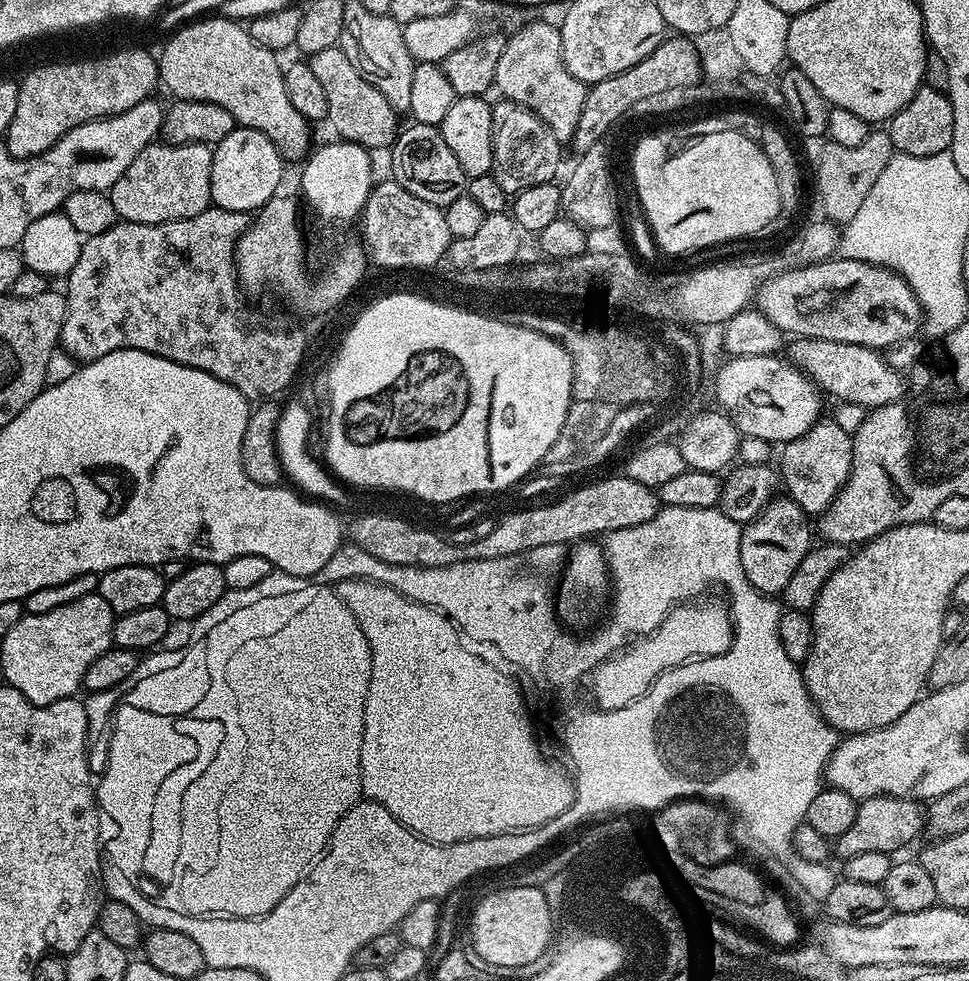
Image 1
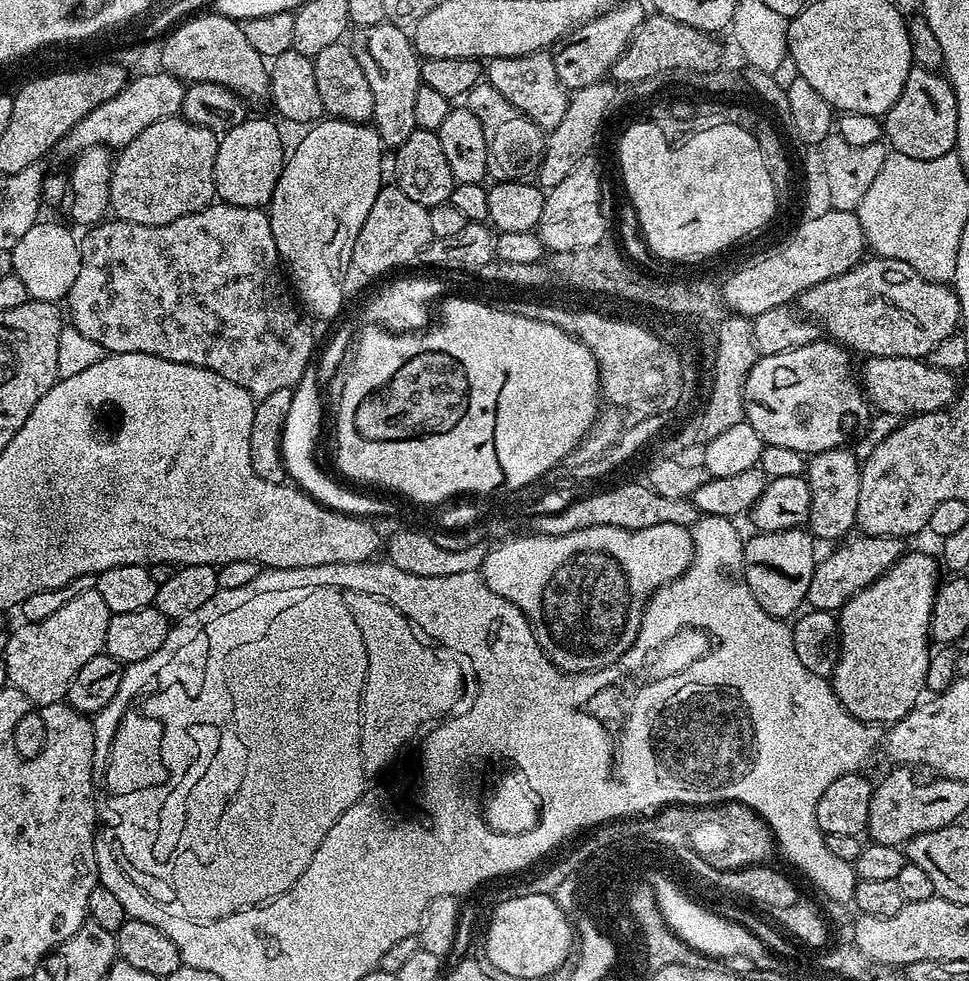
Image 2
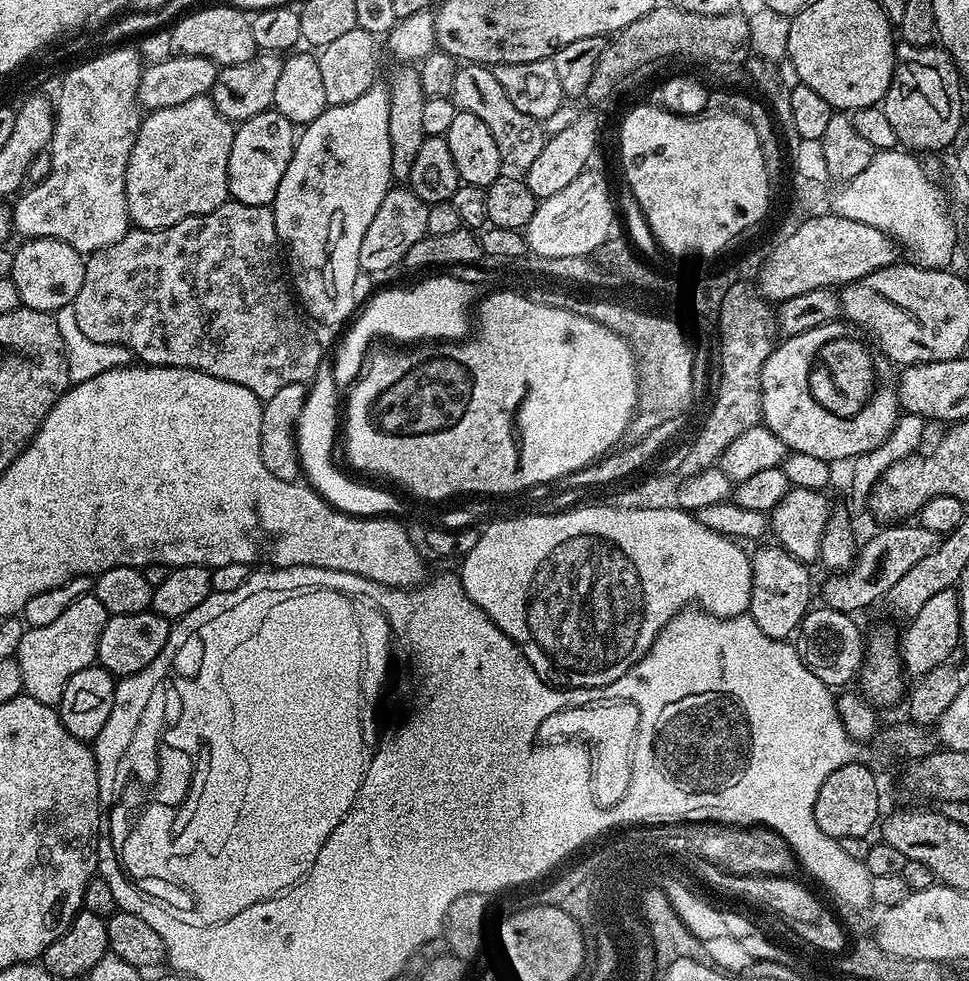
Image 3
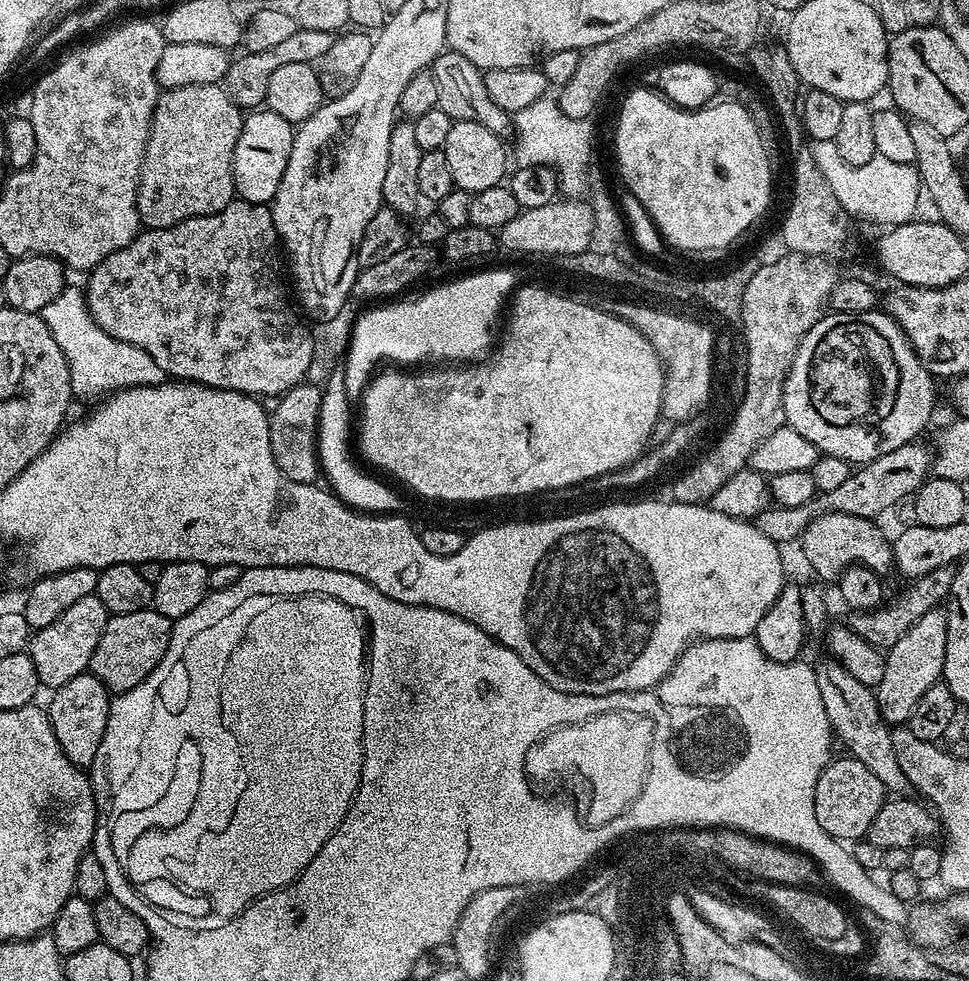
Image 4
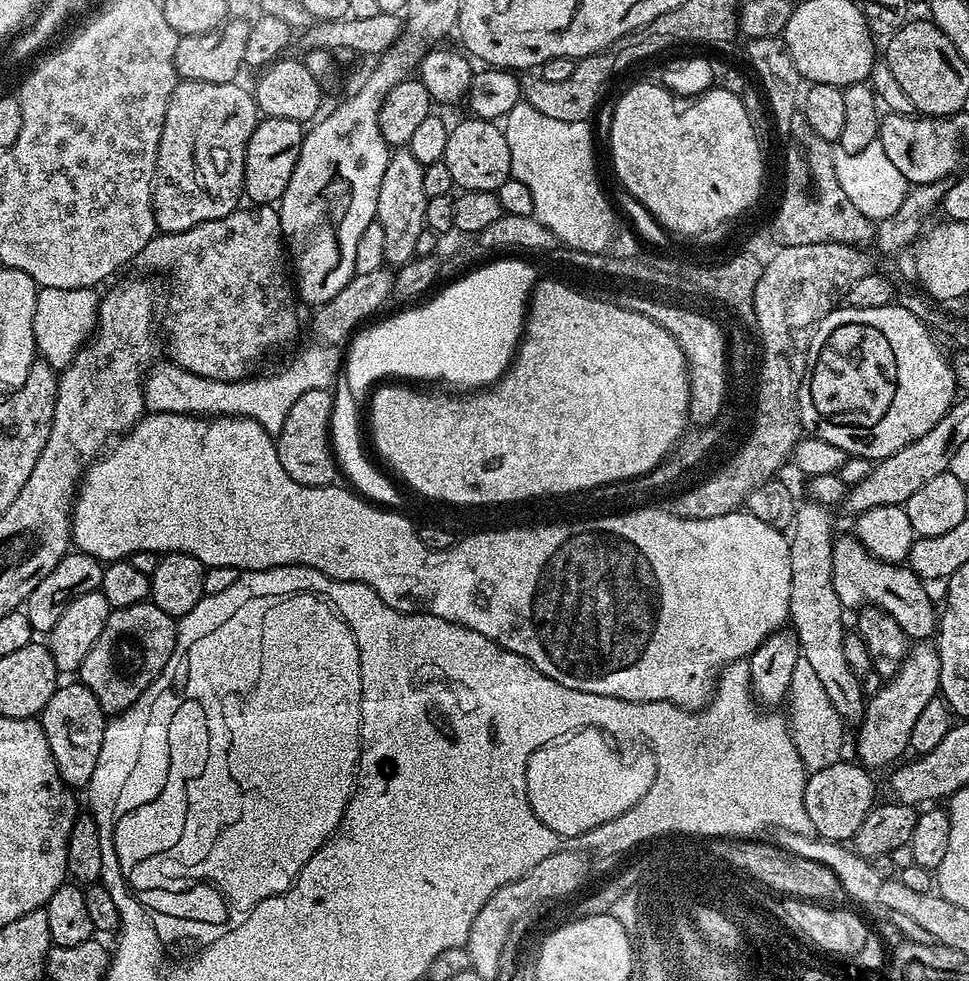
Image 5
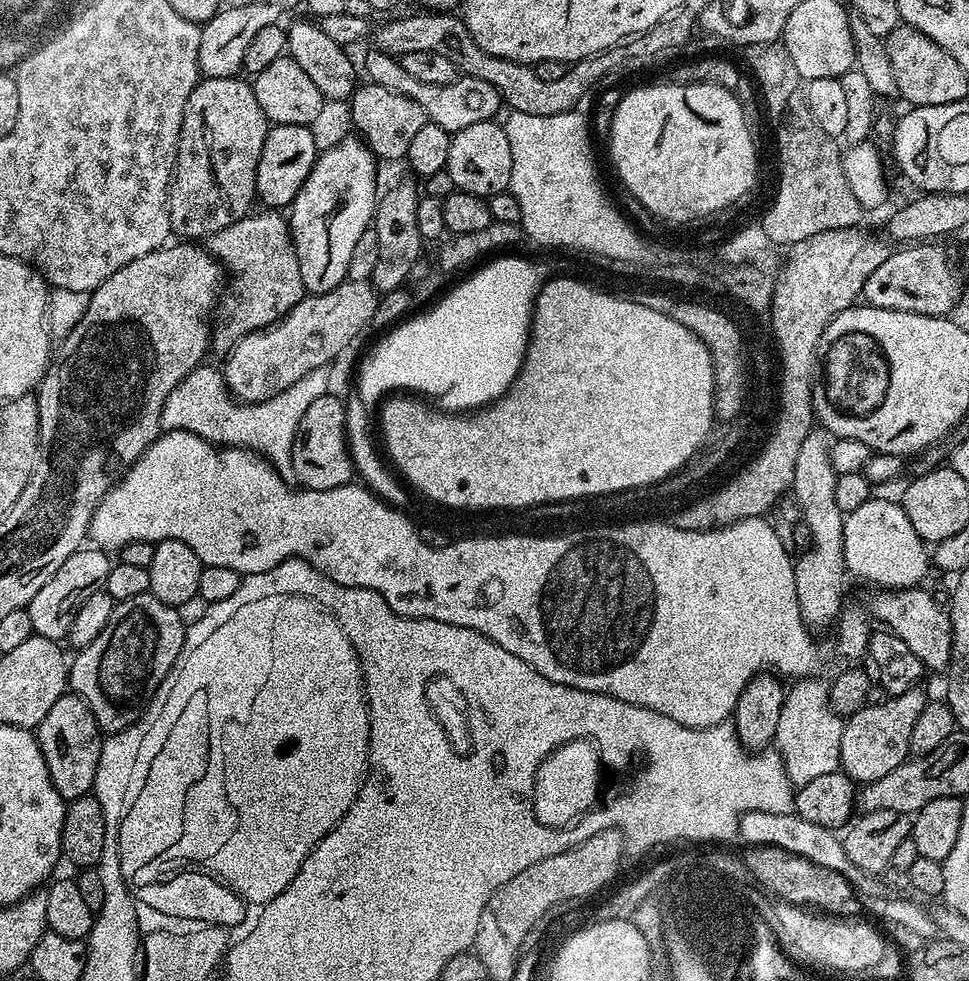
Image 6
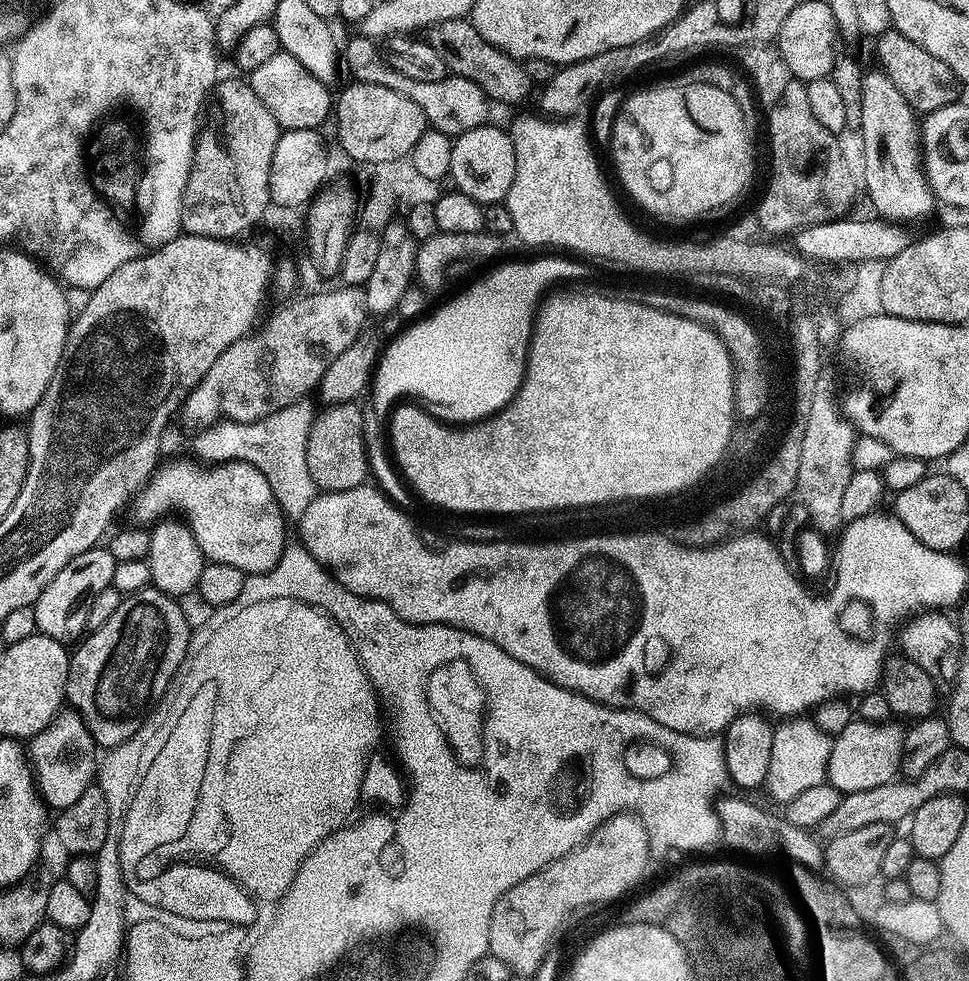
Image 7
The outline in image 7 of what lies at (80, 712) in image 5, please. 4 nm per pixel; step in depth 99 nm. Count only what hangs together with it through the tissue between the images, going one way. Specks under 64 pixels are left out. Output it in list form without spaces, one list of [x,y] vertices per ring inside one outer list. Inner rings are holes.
[[[71,710],[57,712],[54,719],[26,744],[26,755],[36,791],[43,803],[53,810],[70,806],[94,782],[98,772],[98,745],[86,730],[82,718]]]

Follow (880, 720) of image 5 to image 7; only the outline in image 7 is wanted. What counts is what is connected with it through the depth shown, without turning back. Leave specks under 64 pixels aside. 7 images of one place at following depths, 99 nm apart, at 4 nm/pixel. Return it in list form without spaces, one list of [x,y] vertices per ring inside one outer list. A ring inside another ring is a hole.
[[[859,718],[853,719],[832,741],[827,783],[835,786],[841,794],[882,786],[897,779],[903,753],[904,732],[896,722],[871,724]]]

